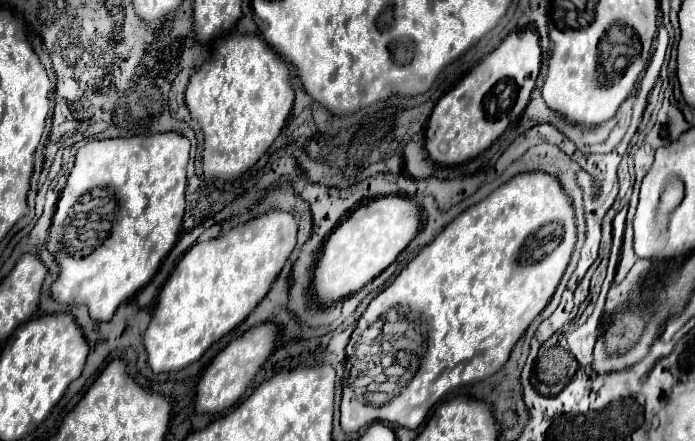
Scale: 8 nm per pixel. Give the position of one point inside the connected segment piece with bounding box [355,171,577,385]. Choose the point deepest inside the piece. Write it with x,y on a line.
477,286

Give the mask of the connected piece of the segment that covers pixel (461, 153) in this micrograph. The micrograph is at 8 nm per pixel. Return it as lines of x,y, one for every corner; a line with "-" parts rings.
519,29
509,33
503,43
487,55
457,87
445,93
427,125
425,147
435,163
457,165
483,153
491,143
519,119
529,103
529,95
535,87
535,79
541,67
539,37
531,29

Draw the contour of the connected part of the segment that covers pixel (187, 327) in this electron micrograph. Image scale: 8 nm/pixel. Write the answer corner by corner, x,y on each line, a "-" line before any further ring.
273,209
215,239
195,243
163,285
153,319
143,333
151,371
179,371
195,363
215,341
241,325
279,277
295,249
295,237
295,217

